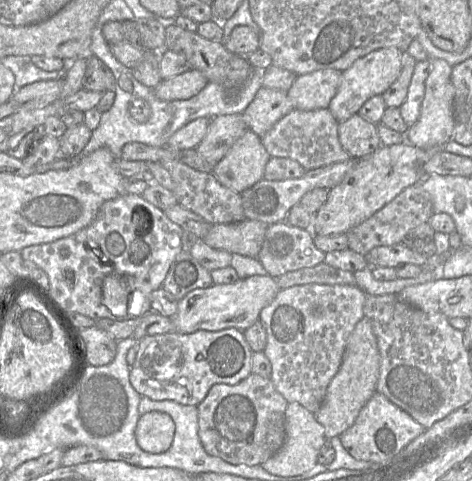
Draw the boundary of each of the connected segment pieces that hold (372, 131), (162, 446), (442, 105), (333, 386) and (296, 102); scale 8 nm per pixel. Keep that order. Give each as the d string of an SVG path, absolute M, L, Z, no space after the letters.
M358 113L339 122L338 139L350 157L358 160L370 156L382 146L377 124L365 120Z
M159 411L140 415L135 428L137 445L145 452L161 454L169 450L175 435L171 416Z
M443 59L431 60L431 71L425 82L425 94L417 122L408 128L405 137L409 144L425 149L443 148L450 140L454 129L454 86L451 82L452 68Z
M364 316L355 325L348 338L340 368L327 388L321 407L313 413L316 420L324 427L327 439L340 436L354 424L362 407L376 392L379 366L377 338L370 321Z
M321 69L297 76L287 92L293 108L304 111L328 108L337 93L342 72Z

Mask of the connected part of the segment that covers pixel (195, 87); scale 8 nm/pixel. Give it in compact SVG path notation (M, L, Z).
M190 69L167 79L154 88L157 98L163 101L187 100L197 95L209 80L198 70Z

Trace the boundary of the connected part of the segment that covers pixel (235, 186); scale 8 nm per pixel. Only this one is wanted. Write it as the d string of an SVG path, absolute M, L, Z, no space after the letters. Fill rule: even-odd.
M248 129L235 141L212 173L222 185L240 194L264 179L270 158L261 137Z

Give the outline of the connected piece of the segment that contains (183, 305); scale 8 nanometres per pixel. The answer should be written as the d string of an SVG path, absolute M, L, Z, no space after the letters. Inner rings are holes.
M254 275L238 279L232 284L213 284L195 289L178 302L178 310L171 318L173 332L190 334L199 330L219 331L228 328L246 330L259 320L261 310L279 293L276 279L270 275Z

